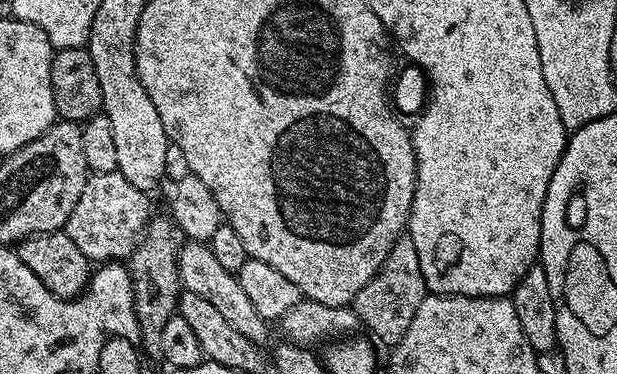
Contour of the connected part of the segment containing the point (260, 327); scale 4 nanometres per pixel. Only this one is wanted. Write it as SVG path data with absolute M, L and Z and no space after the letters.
M184 241L179 248L179 281L183 290L197 292L197 296L205 296L241 336L245 336L256 346L266 347L268 319L262 318L253 308L253 303L249 301L249 296L245 296L244 290L241 289L238 277L229 273L225 268L221 268L219 261L213 257L210 245L206 242Z

